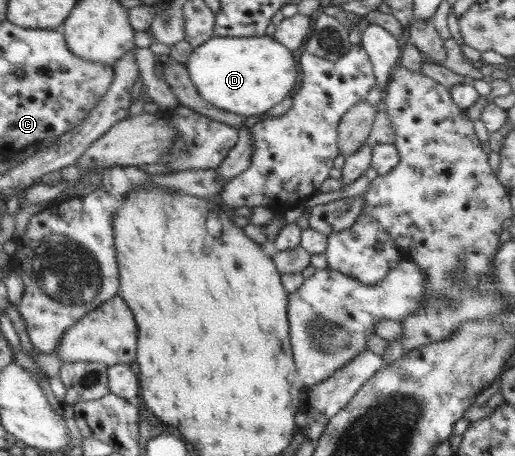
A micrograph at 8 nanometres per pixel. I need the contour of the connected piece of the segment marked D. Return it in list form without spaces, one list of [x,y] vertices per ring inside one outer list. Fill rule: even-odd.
[[[268,35],[214,36],[191,48],[185,67],[198,94],[206,102],[245,117],[268,112],[272,106],[290,96],[300,80],[297,53]]]

